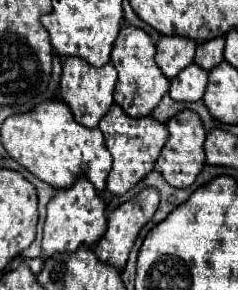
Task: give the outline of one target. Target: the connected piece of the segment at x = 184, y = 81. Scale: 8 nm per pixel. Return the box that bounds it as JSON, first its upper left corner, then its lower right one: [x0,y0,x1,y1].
[169,63,207,101]

